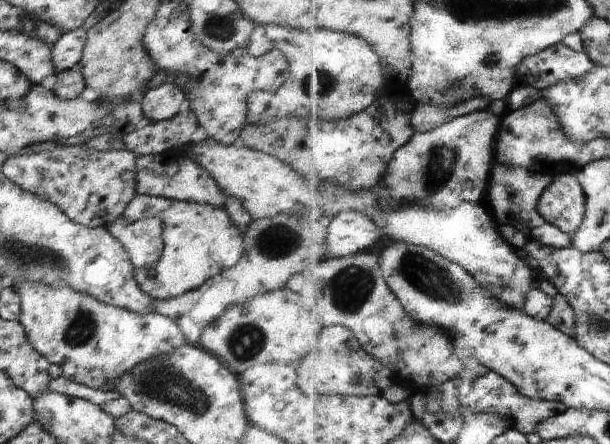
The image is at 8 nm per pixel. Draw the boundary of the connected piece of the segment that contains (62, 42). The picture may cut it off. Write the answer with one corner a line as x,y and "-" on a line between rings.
80,27
76,30
64,33
55,42
52,47
52,64
57,75
59,72
64,72
73,69
82,58
83,48
87,39
87,30

